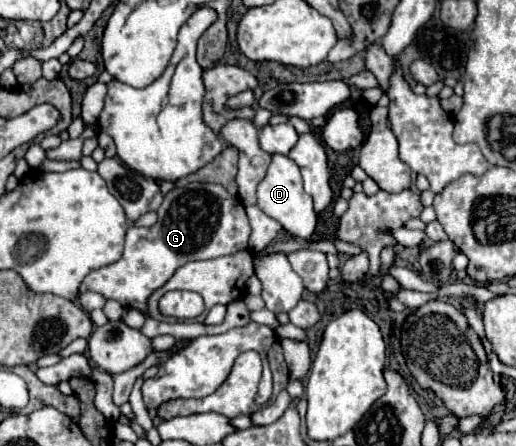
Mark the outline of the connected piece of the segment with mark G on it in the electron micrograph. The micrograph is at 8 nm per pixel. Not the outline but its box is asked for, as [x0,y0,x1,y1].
[79,182,251,312]

